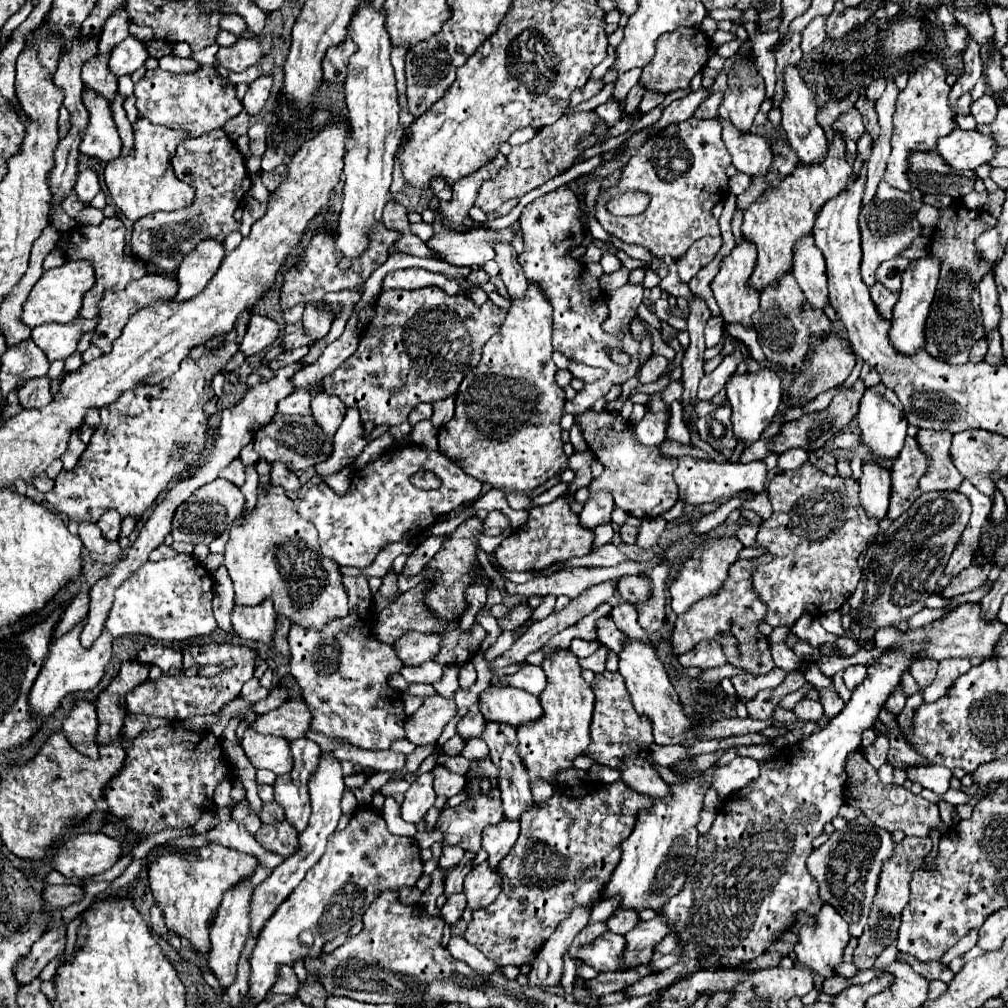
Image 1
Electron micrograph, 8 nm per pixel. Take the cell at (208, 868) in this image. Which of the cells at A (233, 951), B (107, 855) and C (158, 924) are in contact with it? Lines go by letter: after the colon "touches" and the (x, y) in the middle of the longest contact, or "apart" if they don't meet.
A: touches (221, 904)
B: apart
C: touches (163, 917)

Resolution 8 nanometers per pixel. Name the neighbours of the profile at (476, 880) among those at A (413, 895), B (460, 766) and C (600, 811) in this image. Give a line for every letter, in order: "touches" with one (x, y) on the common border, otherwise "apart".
A: apart
B: apart
C: touches (497, 896)

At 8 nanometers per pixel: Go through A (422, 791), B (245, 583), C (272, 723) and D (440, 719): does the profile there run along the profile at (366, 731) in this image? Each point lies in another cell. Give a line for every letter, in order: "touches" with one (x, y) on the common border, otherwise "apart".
A: apart
B: touches (330, 621)
C: touches (309, 710)
D: touches (404, 726)

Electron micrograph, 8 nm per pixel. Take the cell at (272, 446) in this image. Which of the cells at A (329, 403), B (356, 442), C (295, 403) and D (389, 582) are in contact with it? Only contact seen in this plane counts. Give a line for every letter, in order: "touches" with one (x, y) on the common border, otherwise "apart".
A: touches (320, 428)
B: touches (327, 456)
C: touches (293, 414)
D: apart

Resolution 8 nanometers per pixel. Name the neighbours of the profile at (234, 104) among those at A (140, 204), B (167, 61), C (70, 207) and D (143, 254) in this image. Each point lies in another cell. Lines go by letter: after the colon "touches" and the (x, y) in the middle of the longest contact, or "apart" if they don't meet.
A: touches (164, 125)
B: touches (178, 73)
C: apart
D: touches (204, 133)

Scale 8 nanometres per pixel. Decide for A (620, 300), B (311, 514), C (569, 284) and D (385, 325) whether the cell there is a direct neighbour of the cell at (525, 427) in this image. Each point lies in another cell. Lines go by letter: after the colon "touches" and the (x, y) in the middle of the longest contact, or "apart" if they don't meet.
A: apart
B: touches (459, 466)
C: touches (552, 311)
D: touches (481, 352)

